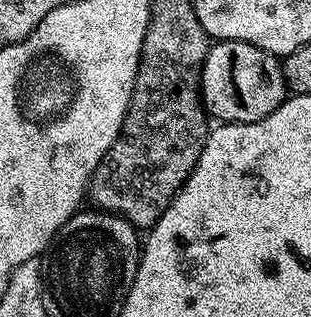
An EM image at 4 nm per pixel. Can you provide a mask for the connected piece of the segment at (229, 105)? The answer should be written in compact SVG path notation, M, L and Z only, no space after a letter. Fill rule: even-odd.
M219 40L211 43L210 53L204 58L202 107L218 122L233 122L248 126L252 122L267 120L268 114L276 110L287 99L288 89L284 82L279 57L239 40Z

